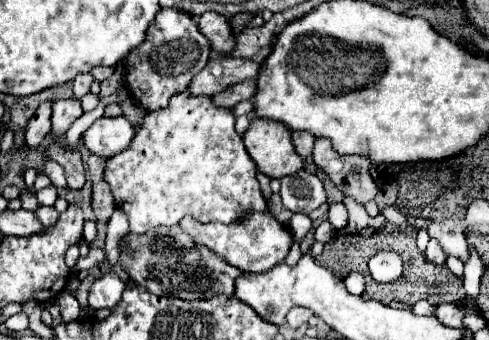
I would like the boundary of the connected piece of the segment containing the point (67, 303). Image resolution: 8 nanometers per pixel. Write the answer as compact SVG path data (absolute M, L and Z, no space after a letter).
M62 292L60 296L58 296L58 302L60 302L60 314L62 314L62 320L76 320L78 316L80 316L80 304L78 304L78 300L72 296L72 294L68 294L68 292Z

